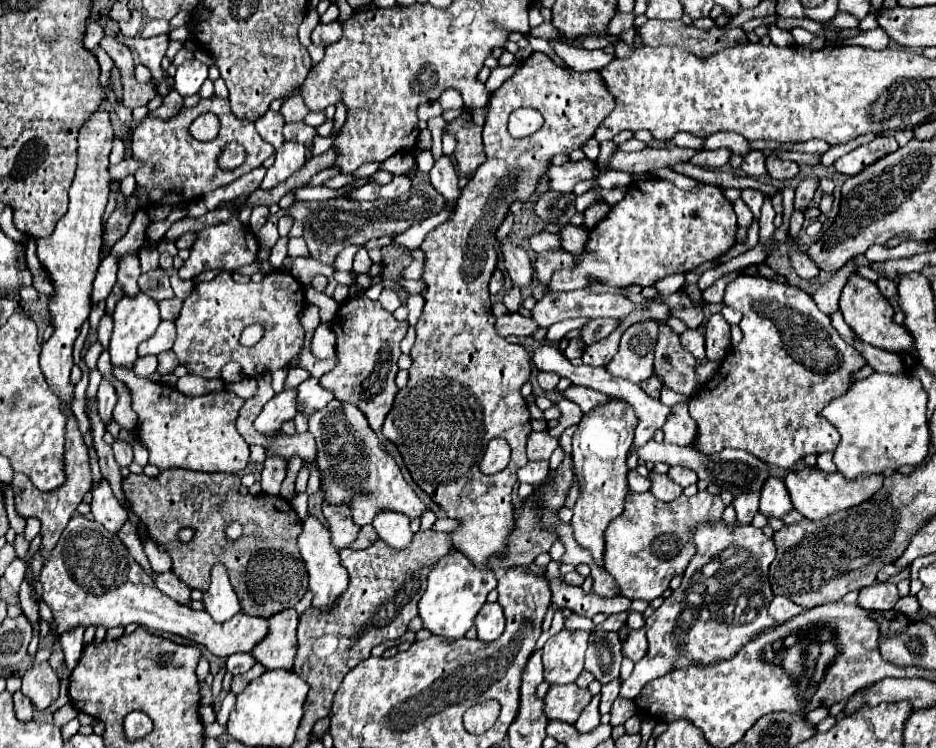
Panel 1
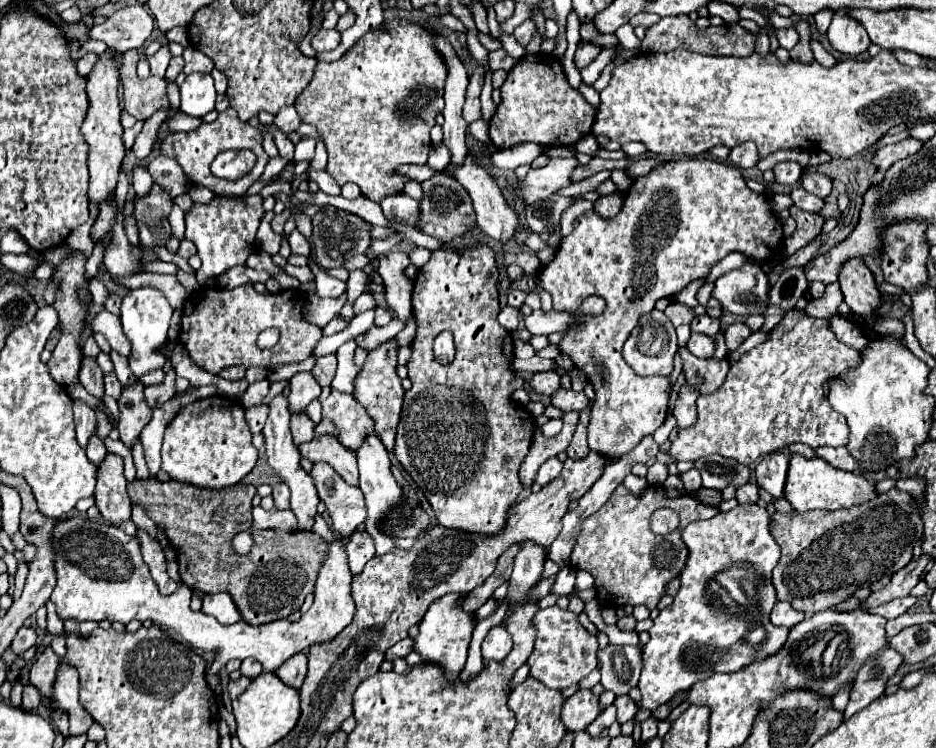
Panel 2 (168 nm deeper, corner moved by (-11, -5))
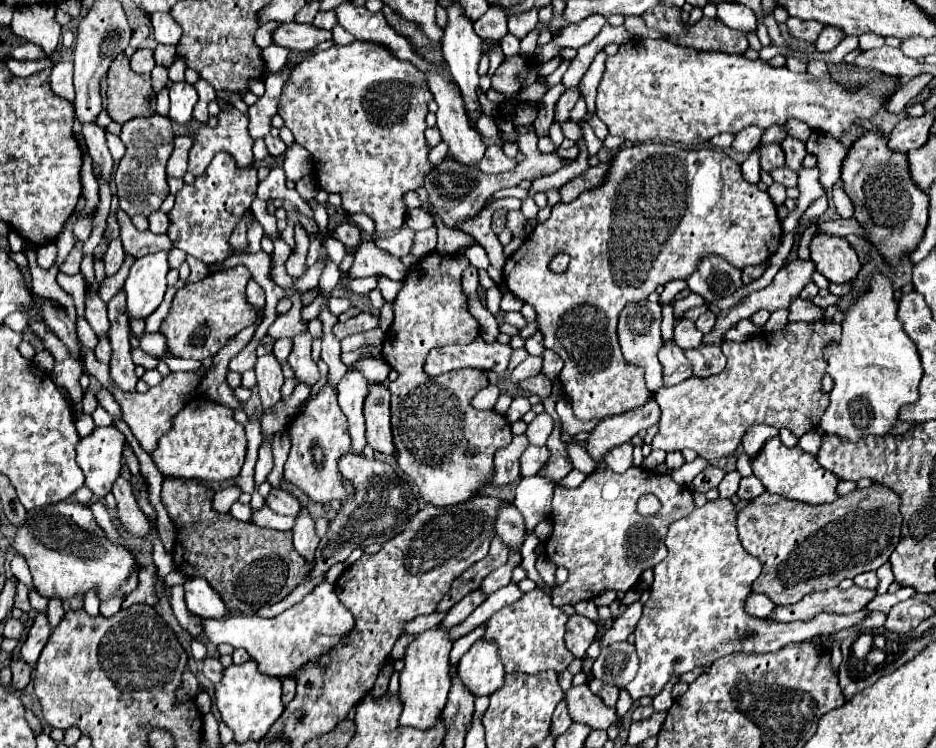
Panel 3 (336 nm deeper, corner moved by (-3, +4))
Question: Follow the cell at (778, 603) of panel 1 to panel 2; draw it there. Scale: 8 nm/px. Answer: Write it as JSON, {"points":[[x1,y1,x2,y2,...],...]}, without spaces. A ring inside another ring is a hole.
{"points":[[777,601,771,615,769,615,773,625,783,625,783,627,795,627,797,623,801,623,801,619,805,619,805,615,801,615,799,611,795,611,791,607,791,603,787,601]]}

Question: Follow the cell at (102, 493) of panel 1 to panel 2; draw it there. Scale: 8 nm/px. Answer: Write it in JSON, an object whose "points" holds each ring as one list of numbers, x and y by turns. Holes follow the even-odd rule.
{"points":[[107,453,97,465,95,505,99,507,103,519,113,525,131,519,131,501,125,485,127,479,123,477,123,457,117,453]]}

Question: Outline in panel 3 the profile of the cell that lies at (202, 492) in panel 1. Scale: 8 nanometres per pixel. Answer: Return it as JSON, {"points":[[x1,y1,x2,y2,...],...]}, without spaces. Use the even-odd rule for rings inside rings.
{"points":[[165,478,163,480,163,490,161,490,161,502,173,520,177,528,177,540,173,548,173,562,175,570,185,574,187,578,205,578,223,598,227,608,263,608,271,606,275,602,281,602,285,596,293,592,297,584,303,582,303,578,313,570,313,564,305,562,305,558,293,548,293,534,289,532,279,532,271,528,259,528,255,524,247,524,241,520,235,520,229,512,219,514,213,508,213,496,215,492,207,486,203,486,199,480,185,480,185,478],[217,552,223,552,227,556,225,564,215,564,213,556]]}

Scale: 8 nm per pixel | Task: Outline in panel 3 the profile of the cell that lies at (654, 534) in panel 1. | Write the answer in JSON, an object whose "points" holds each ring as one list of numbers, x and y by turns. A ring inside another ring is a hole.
{"points":[[635,466,623,474,615,474,613,470,593,472,579,488,573,488,573,490,555,486,553,510,551,510,553,534,545,544,545,552,551,562,555,562,557,566,565,566,569,570,569,578,563,586,557,586,551,592,553,604,563,606,563,604,577,604,579,600,593,600,603,590,629,592,647,568,655,568,661,560,667,558,665,536,667,536,669,524,691,514,693,510,695,510,695,502,689,488,679,486,671,476,649,472,645,468,635,468],[643,494,655,494,661,500,663,508,659,510,657,516,643,518,637,514,637,500]]}

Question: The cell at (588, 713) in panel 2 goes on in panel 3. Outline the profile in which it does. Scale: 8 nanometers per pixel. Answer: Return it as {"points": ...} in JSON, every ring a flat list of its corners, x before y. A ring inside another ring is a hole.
{"points":[[587,684,573,686,569,692,565,692,565,704,573,722,583,722,597,730,607,730,609,724,619,722,615,708,605,706]]}

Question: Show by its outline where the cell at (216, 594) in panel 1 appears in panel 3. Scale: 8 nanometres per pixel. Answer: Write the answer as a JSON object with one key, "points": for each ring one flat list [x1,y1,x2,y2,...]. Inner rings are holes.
{"points":[[189,578,185,582,185,602,191,614,203,618,223,618,227,612,223,600,207,580]]}

